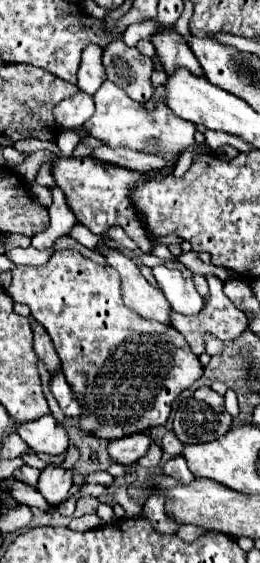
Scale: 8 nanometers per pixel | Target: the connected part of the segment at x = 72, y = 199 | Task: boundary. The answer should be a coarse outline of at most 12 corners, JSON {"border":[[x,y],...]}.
{"border":[[58,158],[52,178],[78,222],[150,252],[130,192],[138,172]]}

